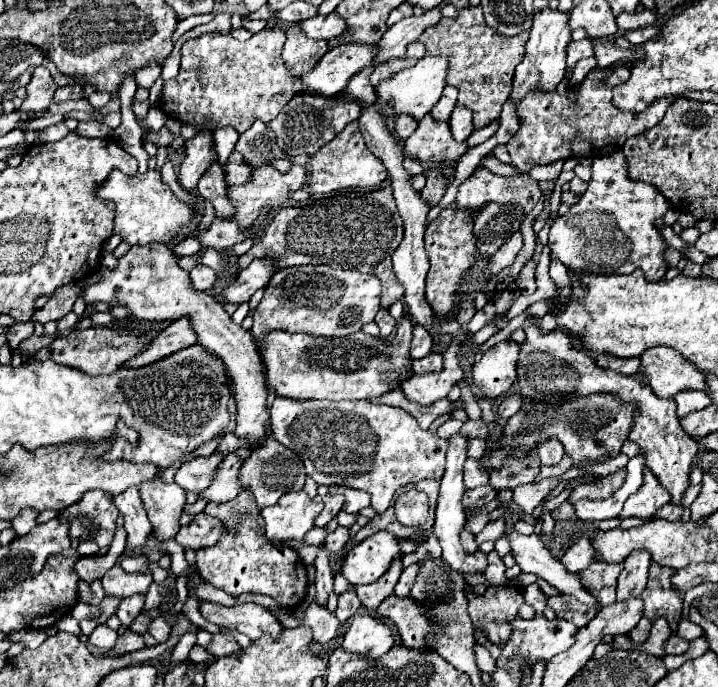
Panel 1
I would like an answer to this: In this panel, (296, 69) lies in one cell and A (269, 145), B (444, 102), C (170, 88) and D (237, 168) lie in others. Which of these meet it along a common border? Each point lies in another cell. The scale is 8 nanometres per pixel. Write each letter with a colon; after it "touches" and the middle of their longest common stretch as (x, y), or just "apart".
A: apart
B: apart
C: touches (283, 59)
D: apart

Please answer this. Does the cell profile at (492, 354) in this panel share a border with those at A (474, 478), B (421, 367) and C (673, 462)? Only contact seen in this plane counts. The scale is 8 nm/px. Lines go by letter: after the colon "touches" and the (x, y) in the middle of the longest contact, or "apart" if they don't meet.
A: apart
B: apart
C: touches (516, 365)

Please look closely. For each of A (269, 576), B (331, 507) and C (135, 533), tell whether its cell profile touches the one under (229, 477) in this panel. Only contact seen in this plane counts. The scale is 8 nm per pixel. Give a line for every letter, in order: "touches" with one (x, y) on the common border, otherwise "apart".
A: touches (226, 502)
B: apart
C: apart

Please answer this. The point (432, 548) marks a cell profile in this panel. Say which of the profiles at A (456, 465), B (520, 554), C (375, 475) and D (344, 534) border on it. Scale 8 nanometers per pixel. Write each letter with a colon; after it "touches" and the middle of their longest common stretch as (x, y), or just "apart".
A: touches (439, 544)
B: apart
C: apart
D: apart

